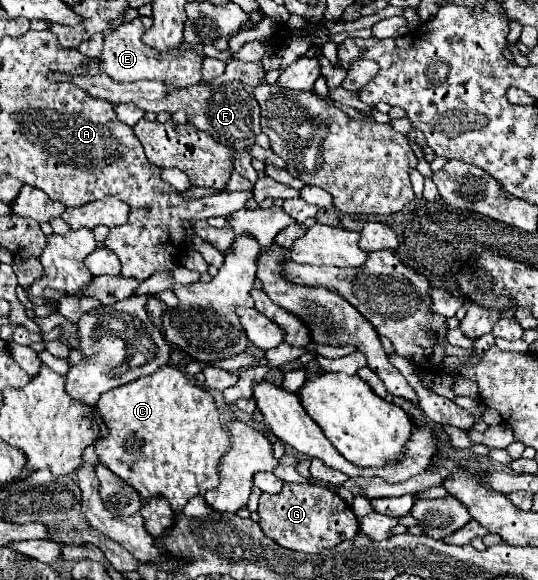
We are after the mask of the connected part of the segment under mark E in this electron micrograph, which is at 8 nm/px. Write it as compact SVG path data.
M137 16L131 22L123 22L111 36L105 38L105 48L103 48L103 70L117 82L137 82L137 80L161 80L165 84L177 86L177 88L187 88L197 82L201 82L201 62L203 58L195 50L169 50L169 52L159 52L155 48L149 48L143 44L141 36L145 30L152 26L152 17Z

